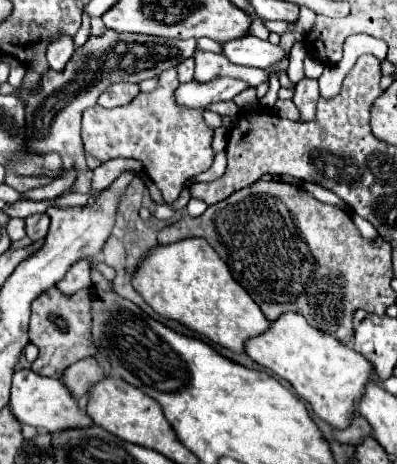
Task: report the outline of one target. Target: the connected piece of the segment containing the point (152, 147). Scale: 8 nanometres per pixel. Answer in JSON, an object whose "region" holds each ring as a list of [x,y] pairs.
{"region":[[[171,67],[159,75],[159,87],[151,95],[141,93],[137,99],[133,99],[133,103],[115,109],[95,105],[83,113],[81,127],[85,151],[97,161],[105,163],[117,157],[143,161],[147,175],[161,191],[165,203],[173,203],[179,197],[181,185],[187,177],[207,171],[213,163],[213,129],[205,125],[201,111],[187,111],[177,107],[173,99],[173,91],[177,87],[177,69]]]}

